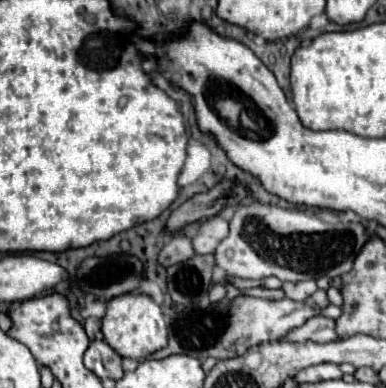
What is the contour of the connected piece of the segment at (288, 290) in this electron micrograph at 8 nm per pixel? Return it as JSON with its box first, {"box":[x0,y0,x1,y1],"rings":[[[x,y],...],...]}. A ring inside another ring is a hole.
{"box":[284,281,318,301],"rings":[[[296,281],[296,283],[284,283],[284,293],[286,297],[294,299],[294,301],[304,301],[310,297],[310,293],[314,293],[318,287],[316,287],[316,281]]]}

